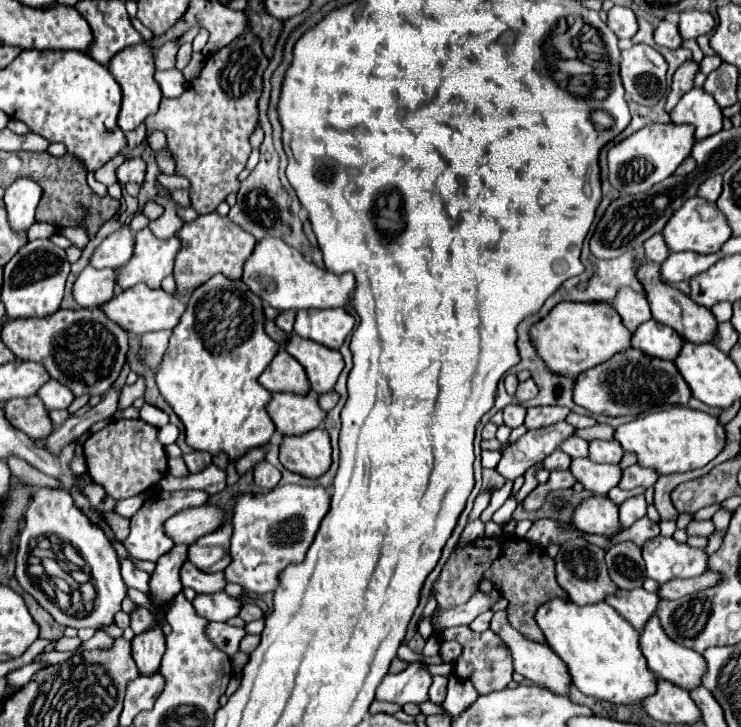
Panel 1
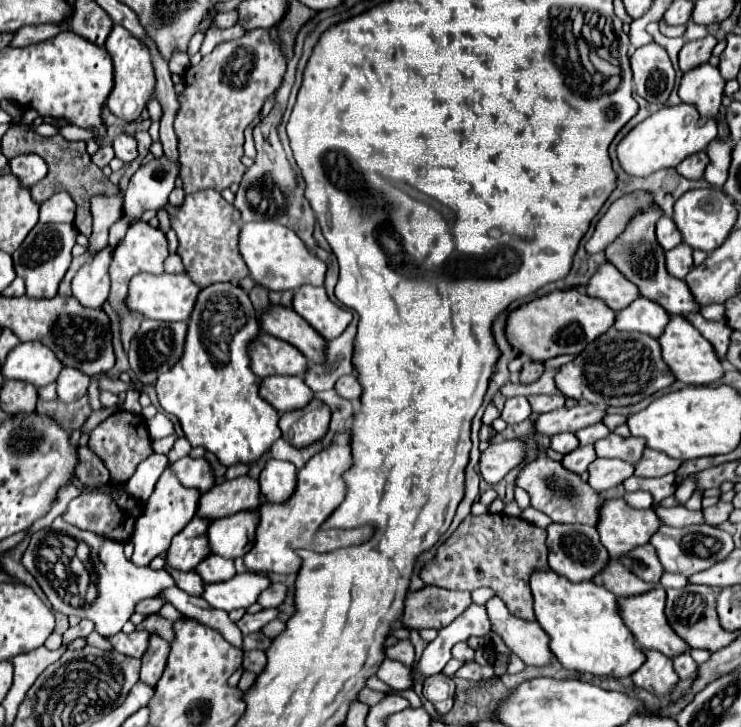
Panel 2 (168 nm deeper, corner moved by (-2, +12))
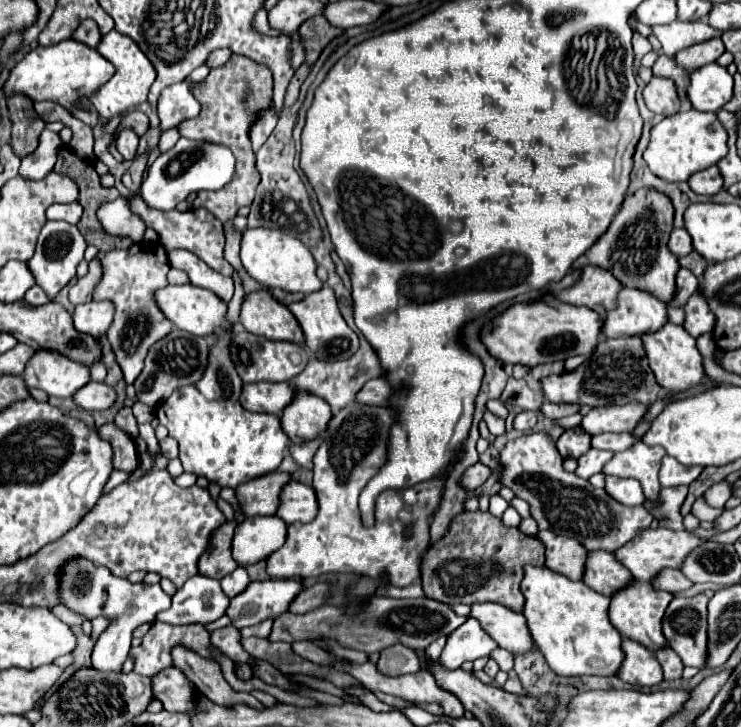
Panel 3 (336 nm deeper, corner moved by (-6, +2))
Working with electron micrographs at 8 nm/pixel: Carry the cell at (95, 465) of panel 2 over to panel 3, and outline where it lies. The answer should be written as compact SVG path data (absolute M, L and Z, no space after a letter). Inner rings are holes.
M112 470L110 478L108 478L106 486L104 486L104 492L110 492L110 490L112 490L112 488L116 488L118 484L126 482L126 480L128 480L128 476L130 476L130 474L126 474L126 472L118 472L118 470Z

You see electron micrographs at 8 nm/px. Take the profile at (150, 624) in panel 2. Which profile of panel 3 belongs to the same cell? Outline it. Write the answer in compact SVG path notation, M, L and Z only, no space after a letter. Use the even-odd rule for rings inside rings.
M174 646L170 654L172 654L174 666L180 668L186 674L186 678L190 678L190 682L198 688L198 692L206 694L212 702L218 702L224 706L228 706L232 702L242 702L242 704L248 704L258 710L264 708L264 704L258 702L252 694L234 692L230 688L230 684L224 680L218 662L202 658L188 646Z

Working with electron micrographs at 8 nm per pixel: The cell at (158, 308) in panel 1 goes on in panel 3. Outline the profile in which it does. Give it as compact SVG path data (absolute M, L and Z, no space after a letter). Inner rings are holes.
M182 284L182 286L164 286L154 292L154 300L160 308L160 312L174 324L178 330L186 330L196 336L208 336L212 334L226 316L226 304L210 290L198 288L194 284Z

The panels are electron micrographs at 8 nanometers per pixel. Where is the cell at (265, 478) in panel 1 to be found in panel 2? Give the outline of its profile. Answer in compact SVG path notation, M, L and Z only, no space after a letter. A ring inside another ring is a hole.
M268 460L260 474L260 488L266 502L286 502L294 494L298 470L284 460Z

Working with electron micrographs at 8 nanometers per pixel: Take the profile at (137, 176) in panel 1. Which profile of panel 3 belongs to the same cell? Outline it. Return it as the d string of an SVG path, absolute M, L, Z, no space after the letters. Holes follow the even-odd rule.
M122 130L116 138L116 148L124 156L124 160L134 160L138 150L138 136L132 130Z

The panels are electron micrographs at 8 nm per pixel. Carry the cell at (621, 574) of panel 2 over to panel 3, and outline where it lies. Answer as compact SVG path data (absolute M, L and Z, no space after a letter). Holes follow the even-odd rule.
M590 552L584 582L604 596L614 596L618 590L630 586L634 576L610 552Z

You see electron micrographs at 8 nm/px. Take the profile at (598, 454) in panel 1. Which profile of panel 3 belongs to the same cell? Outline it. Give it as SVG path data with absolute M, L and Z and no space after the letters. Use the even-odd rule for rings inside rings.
M636 442L634 446L630 446L628 450L616 452L612 456L610 462L606 462L604 466L604 474L612 474L612 476L622 476L622 478L634 478L640 482L644 496L648 500L656 500L658 498L658 466L660 460L666 452L660 450L660 446L650 448L642 442Z

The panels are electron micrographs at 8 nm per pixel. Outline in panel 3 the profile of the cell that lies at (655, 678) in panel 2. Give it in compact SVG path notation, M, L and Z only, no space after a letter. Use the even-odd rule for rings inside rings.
M624 638L624 652L626 652L626 662L618 672L620 680L636 688L652 688L664 680L662 666L658 664L656 656L642 644Z

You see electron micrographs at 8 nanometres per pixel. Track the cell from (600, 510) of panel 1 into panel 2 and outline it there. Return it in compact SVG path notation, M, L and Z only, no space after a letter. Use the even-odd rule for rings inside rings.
M606 500L600 512L598 532L600 542L606 546L612 558L624 556L638 546L650 542L650 536L662 526L658 514L648 510L638 510L620 500Z

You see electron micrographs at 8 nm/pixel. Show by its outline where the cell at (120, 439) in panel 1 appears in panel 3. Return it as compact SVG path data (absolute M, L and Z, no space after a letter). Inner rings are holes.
M108 422L104 426L98 428L98 434L110 442L112 450L114 450L114 468L122 470L122 472L134 472L138 468L140 456L138 456L138 448L132 436L128 436L124 430L120 430L116 424Z

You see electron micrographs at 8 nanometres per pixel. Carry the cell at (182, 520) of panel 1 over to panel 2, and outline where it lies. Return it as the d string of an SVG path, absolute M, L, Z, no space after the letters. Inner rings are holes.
M248 474L238 476L234 480L226 480L216 484L210 492L200 496L198 516L200 518L224 518L242 510L256 510L262 502L258 480Z

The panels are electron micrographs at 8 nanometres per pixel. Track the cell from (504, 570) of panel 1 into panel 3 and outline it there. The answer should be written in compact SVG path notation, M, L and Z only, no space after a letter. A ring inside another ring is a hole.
M464 512L456 516L448 534L434 542L420 564L422 590L428 598L444 604L478 604L496 602L514 612L522 612L524 594L520 582L524 566L544 566L544 544L522 534L518 528L508 528L490 512Z

